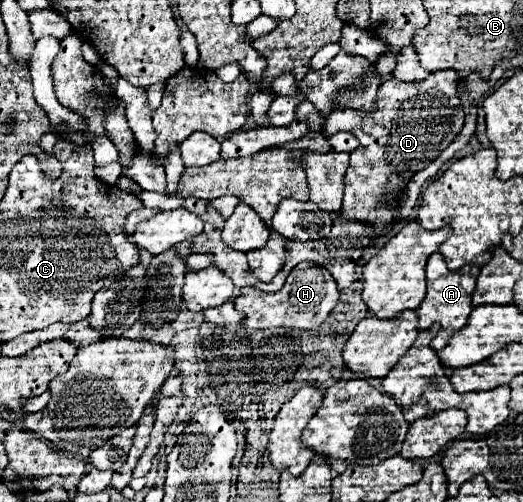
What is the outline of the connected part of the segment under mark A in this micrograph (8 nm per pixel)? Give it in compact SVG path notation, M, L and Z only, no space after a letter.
M434 252L430 258L428 258L428 264L426 264L426 282L428 282L428 292L426 292L426 298L422 300L420 308L416 310L418 312L418 328L424 330L424 328L430 328L432 322L438 322L442 328L440 332L434 336L434 340L430 342L430 346L440 352L448 340L460 330L466 326L468 322L468 316L472 312L472 292L474 292L474 286L476 286L476 278L478 278L478 272L480 272L480 266L476 264L468 264L468 266L462 266L460 270L454 270L450 272L446 262L444 262L444 256L440 252Z

